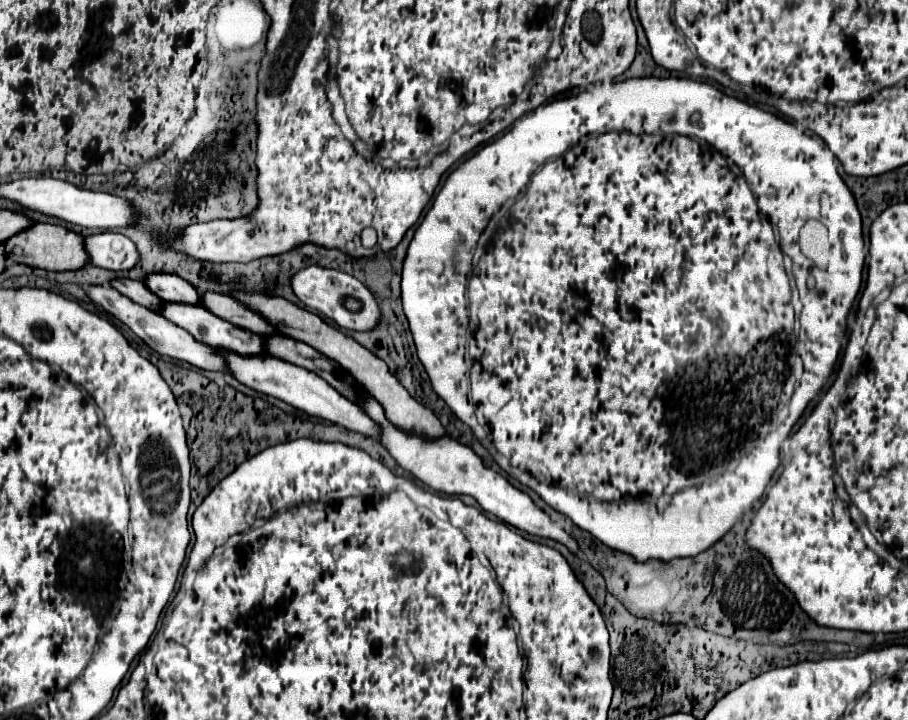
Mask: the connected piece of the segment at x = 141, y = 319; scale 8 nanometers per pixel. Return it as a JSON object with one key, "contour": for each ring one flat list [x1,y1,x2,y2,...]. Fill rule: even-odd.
{"contour":[[104,286,104,288,86,288,88,296,100,304,106,312,114,314,116,318,120,318,138,338,142,338,152,350,156,350,158,354,162,356,168,356,168,358,174,358,174,360,184,360,196,368,202,368,202,370,212,370,212,372,228,372,228,364,226,364,226,358,212,346,208,344,202,344,198,342,192,334,188,334,184,328,176,326,174,322,166,320,162,314,156,314,156,312,148,312,148,308,140,306,140,304,134,304,130,298,126,298,124,294,120,294,118,290,114,290,112,286]]}

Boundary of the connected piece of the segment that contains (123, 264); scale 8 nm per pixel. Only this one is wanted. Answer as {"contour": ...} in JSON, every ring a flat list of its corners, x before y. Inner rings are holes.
{"contour":[[118,232,88,236,86,250,90,254,92,264,114,272,132,270,140,262,140,252,136,244]]}

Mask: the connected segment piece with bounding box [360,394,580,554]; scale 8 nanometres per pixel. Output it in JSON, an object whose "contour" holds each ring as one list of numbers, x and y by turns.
{"contour":[[362,394,360,398,362,398,360,406,364,408,364,412,368,412,368,416,372,416,372,420,376,420,382,426,382,444,386,446,390,456,398,462,398,466,412,472,418,480,422,480,426,486,430,486,436,492,450,494,450,496,468,494,482,506,484,512,496,516,498,520,502,520,518,530,524,530,532,536,556,540,556,542,564,544,572,554,578,554,578,550,580,550,578,542,570,534,566,534,556,522,552,522,550,516,544,510,540,510,526,492,512,486,502,474,486,468,482,464,482,460,474,454,472,448,460,444,458,440,454,440,450,436,444,436,440,440,424,440,418,436,400,432,386,420,380,404,376,404,376,400,372,396]]}

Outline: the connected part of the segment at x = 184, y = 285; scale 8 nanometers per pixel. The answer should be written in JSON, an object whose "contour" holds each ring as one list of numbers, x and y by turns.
{"contour":[[156,272,156,276,148,276,146,284,166,302,194,304,194,306,202,302,202,296,196,292,196,288,192,288,192,284,188,284,186,280,180,280,180,276]]}

